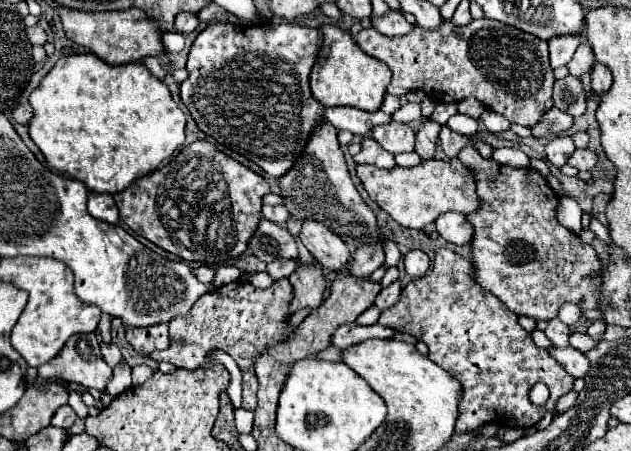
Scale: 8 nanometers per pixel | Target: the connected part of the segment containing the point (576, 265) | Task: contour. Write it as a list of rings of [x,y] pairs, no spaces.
[[[475,148],[461,150],[459,160],[473,170],[479,196],[477,212],[467,214],[467,220],[473,226],[473,240],[469,244],[473,280],[477,280],[487,292],[495,294],[511,312],[537,320],[557,316],[563,302],[575,302],[583,310],[597,308],[601,302],[601,258],[593,246],[583,244],[577,234],[559,224],[555,218],[559,198],[547,186],[545,178],[533,168],[511,168],[501,166],[495,160],[483,160]]]

